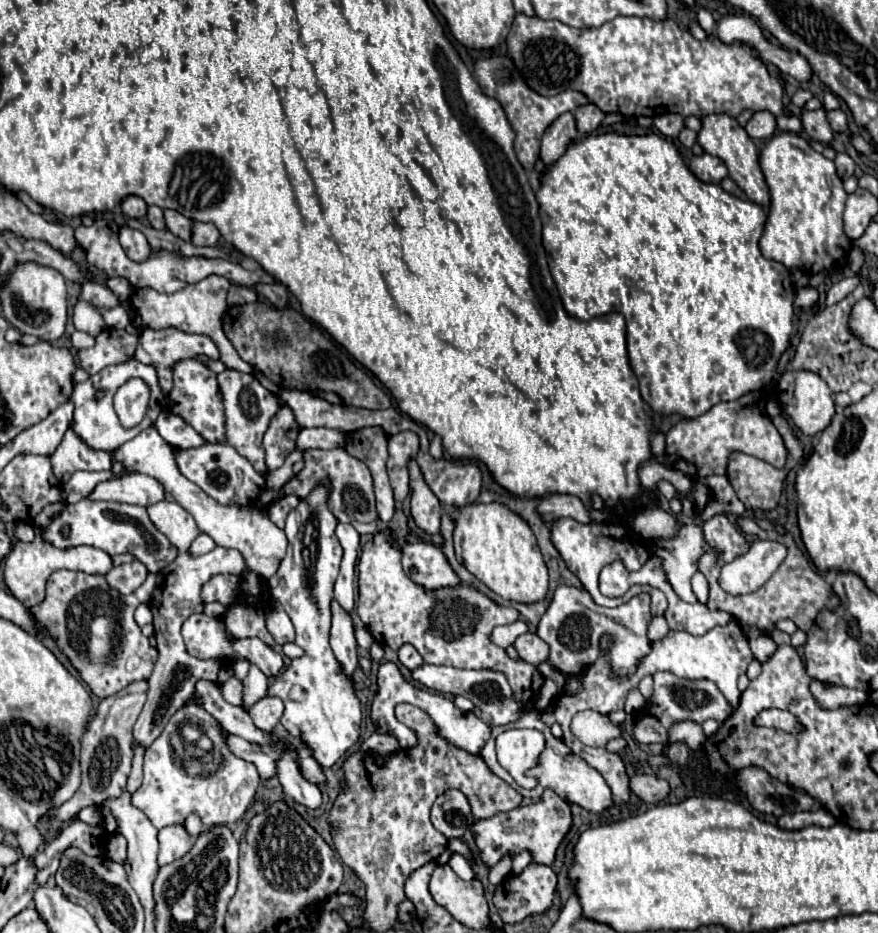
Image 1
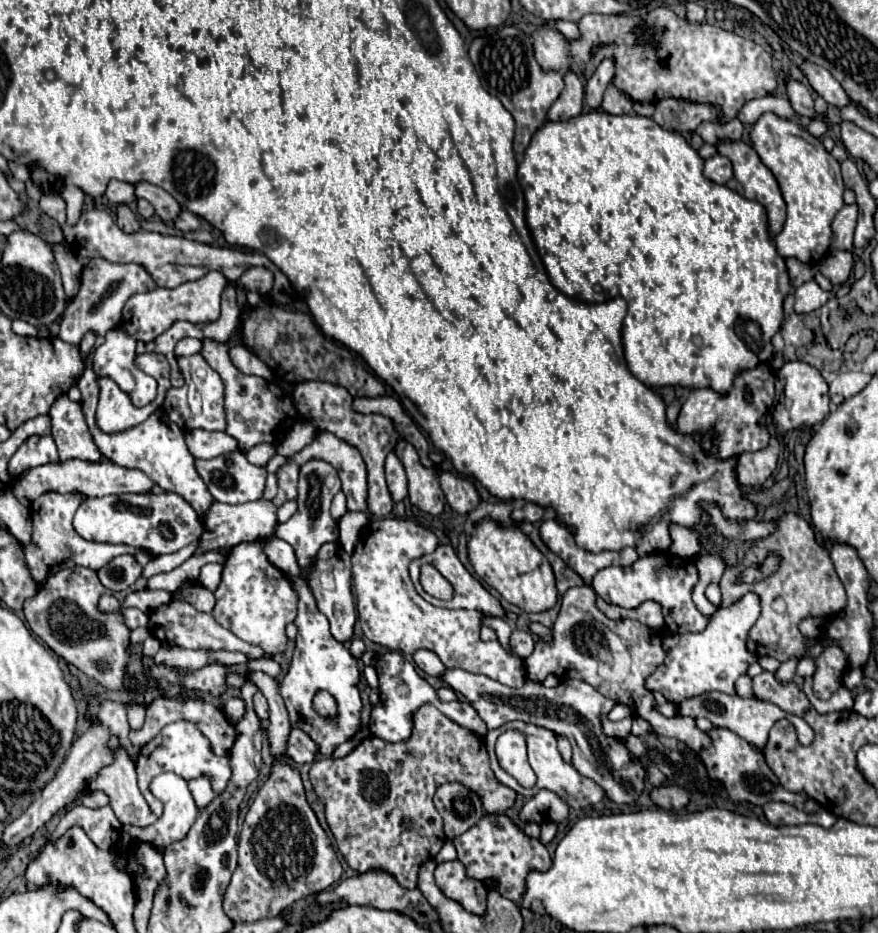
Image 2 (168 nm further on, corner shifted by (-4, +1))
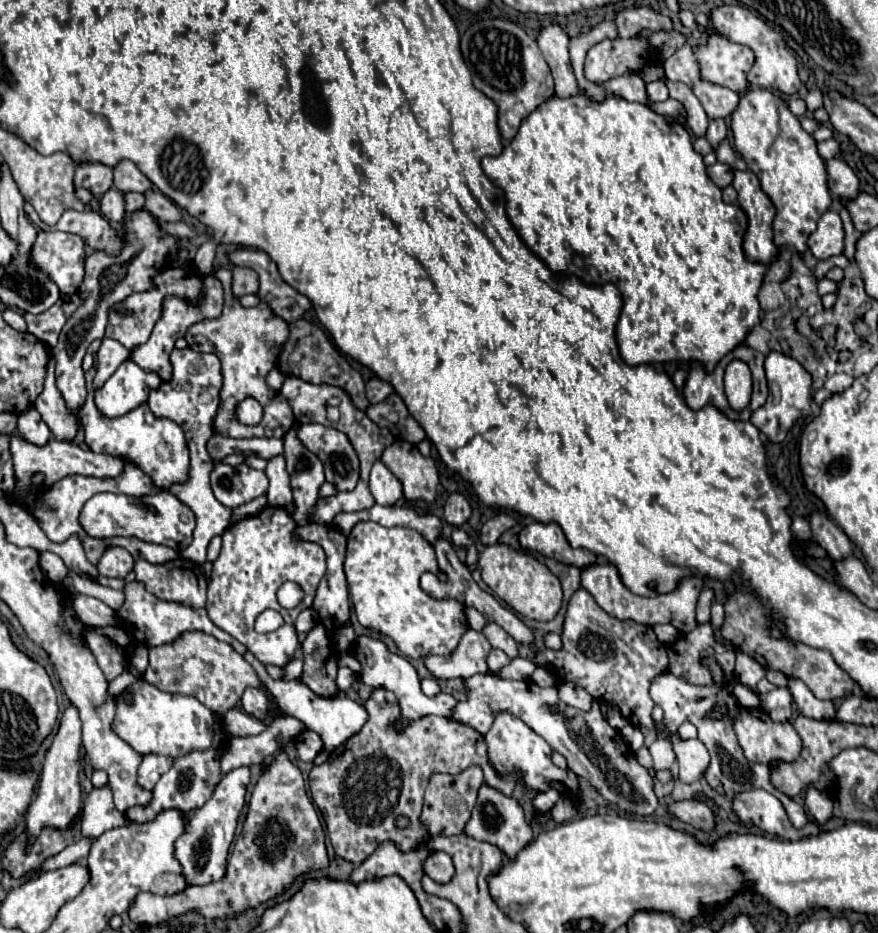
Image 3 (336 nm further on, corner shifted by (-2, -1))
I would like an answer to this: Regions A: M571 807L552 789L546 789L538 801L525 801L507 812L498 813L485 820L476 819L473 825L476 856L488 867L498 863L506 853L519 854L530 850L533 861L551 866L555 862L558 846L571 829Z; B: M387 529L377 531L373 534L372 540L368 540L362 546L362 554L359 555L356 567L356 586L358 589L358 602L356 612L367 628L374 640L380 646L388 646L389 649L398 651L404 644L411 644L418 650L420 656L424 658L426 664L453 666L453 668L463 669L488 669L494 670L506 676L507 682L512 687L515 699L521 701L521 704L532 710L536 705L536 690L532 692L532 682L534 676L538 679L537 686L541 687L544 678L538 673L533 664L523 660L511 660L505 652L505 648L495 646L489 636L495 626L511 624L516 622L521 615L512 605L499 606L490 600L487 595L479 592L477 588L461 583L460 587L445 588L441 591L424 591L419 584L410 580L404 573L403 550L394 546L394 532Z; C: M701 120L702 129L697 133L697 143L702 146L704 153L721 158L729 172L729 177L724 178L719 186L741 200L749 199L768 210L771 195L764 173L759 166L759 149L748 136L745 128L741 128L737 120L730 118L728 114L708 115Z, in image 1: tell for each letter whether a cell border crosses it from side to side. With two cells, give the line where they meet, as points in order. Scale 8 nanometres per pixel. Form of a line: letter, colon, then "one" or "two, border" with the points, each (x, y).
A: one
B: one
C: two, border (729, 176), (745, 193), (747, 198)

